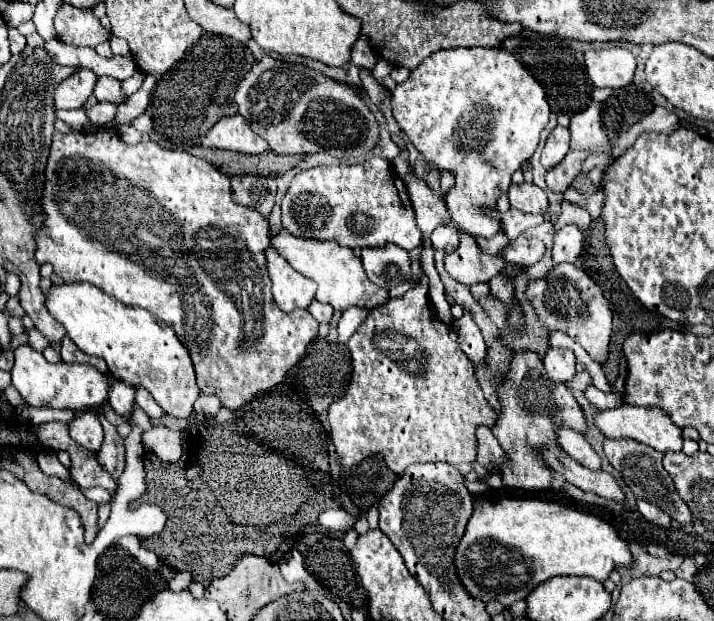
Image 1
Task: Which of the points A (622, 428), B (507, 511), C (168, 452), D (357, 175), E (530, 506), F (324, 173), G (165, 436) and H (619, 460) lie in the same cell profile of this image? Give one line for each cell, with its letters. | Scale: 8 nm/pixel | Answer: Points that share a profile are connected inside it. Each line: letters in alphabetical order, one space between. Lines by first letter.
A
B E
C G
D F
H

